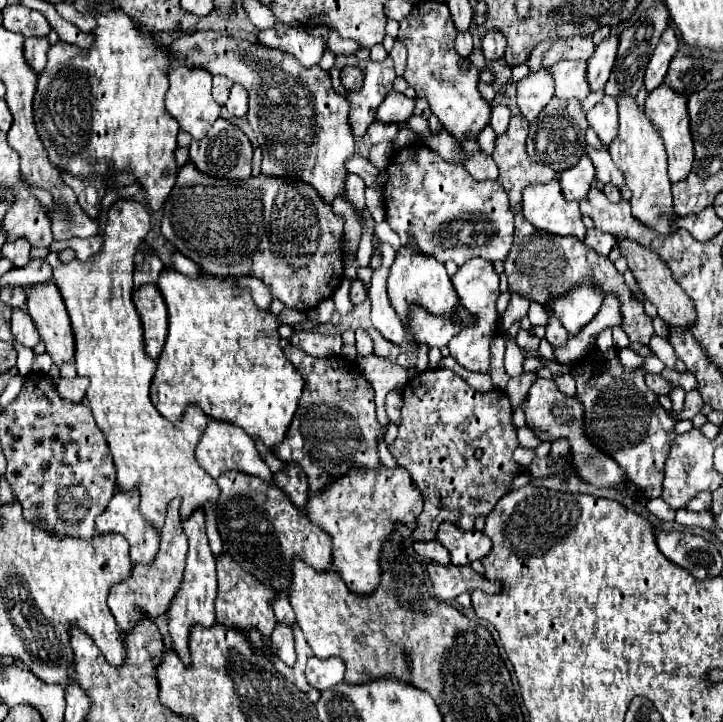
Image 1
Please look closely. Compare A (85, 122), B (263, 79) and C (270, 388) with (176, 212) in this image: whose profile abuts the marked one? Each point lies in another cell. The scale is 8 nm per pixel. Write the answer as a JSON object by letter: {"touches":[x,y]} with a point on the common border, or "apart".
{"A":{"touches":[170,192]},"B":{"touches":[300,181]},"C":{"touches":[213,274]}}

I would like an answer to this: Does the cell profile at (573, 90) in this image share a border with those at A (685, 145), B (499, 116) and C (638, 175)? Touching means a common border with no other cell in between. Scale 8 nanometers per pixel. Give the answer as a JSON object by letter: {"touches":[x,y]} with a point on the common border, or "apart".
{"A":"apart","B":"apart","C":"apart"}

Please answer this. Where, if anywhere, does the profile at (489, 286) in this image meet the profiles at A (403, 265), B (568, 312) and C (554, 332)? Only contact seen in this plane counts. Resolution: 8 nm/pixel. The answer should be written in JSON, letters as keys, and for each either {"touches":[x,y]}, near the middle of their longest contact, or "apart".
{"A":{"touches":[455,291]},"B":"apart","C":"apart"}

